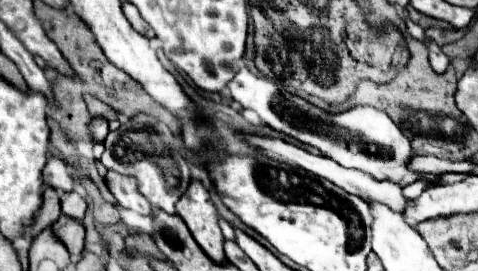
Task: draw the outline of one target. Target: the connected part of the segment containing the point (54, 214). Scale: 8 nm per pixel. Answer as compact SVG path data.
M44 188L44 202L42 202L36 218L32 220L30 228L34 232L42 232L44 228L50 228L60 214L62 214L62 210L60 210L60 194L54 188Z

